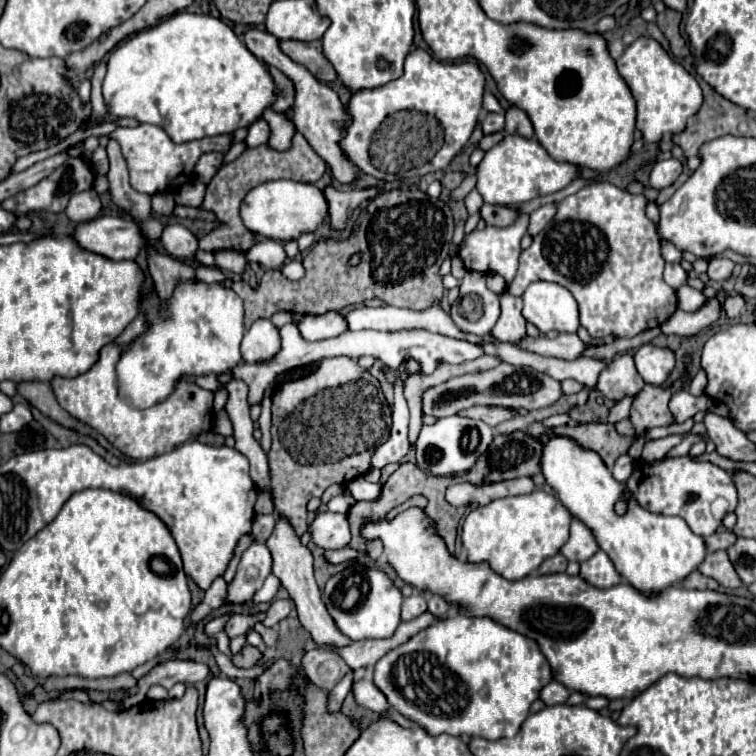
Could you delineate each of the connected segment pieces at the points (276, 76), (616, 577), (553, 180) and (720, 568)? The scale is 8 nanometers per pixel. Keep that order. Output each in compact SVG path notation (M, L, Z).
M269 67L269 73L277 85L277 101L273 103L271 109L275 111L287 111L293 107L293 97L295 97L295 89L293 89L293 81L289 81L289 77L285 77L285 73L281 73L277 67Z
M597 551L593 557L583 561L579 577L585 579L589 585L601 587L601 589L621 583L621 575L615 571L615 565L605 551Z
M505 135L501 143L491 147L477 167L477 191L487 203L519 205L535 197L557 193L565 189L575 177L577 167L571 163L557 163L549 157L537 139L525 139L517 135Z
M715 551L705 557L705 561L699 565L699 571L707 577L713 577L719 581L719 585L735 589L741 585L741 579L737 577L737 571L733 569L727 551Z

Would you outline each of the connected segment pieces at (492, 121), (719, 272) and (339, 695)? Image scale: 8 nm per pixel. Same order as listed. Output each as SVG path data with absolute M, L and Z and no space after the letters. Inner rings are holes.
M485 113L483 121L481 121L481 127L483 127L483 133L489 135L489 133L503 131L503 123L505 123L503 113Z
M721 257L721 259L715 259L713 263L709 263L709 279L711 281L725 281L731 277L733 273L733 267L735 267L735 261L727 259L727 257Z
M351 673L329 691L329 713L337 713L337 709L341 709L341 703L345 699L345 695L351 691Z

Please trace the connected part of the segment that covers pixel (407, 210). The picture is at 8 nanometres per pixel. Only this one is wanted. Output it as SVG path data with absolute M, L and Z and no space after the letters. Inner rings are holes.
M391 189L375 197L357 217L353 233L347 241L319 241L303 259L307 275L299 281L287 279L281 271L267 271L261 287L253 289L243 279L225 279L221 285L231 287L245 303L245 331L253 321L269 319L277 311L323 315L331 309L345 309L369 299L381 299L387 305L403 309L427 309L443 299L443 283L439 267L453 243L455 219L451 205L433 199L419 189ZM361 253L357 265L349 265L349 257Z

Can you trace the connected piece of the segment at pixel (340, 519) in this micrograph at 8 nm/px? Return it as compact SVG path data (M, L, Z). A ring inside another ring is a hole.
M317 513L315 521L309 525L311 539L323 549L345 549L351 541L351 531L347 517L341 513Z

